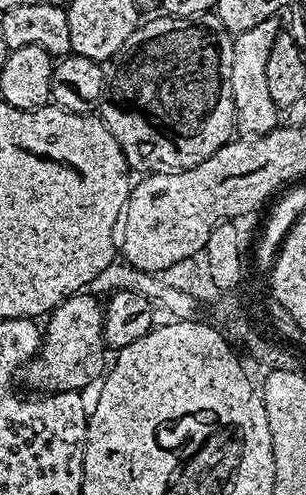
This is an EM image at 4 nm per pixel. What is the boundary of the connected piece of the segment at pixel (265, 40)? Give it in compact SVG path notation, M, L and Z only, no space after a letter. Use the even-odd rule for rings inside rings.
M275 18L261 20L234 37L235 49L229 82L235 103L235 122L238 131L243 134L262 134L276 127L281 120L280 109L276 108L272 96L269 95L269 85L265 79L265 62L281 30L277 21Z

